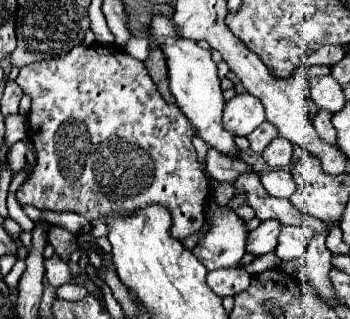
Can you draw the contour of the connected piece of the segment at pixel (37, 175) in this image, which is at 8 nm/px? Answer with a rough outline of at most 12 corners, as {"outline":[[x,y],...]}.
{"outline":[[120,48],[20,68],[20,204],[204,224],[192,124]]}

